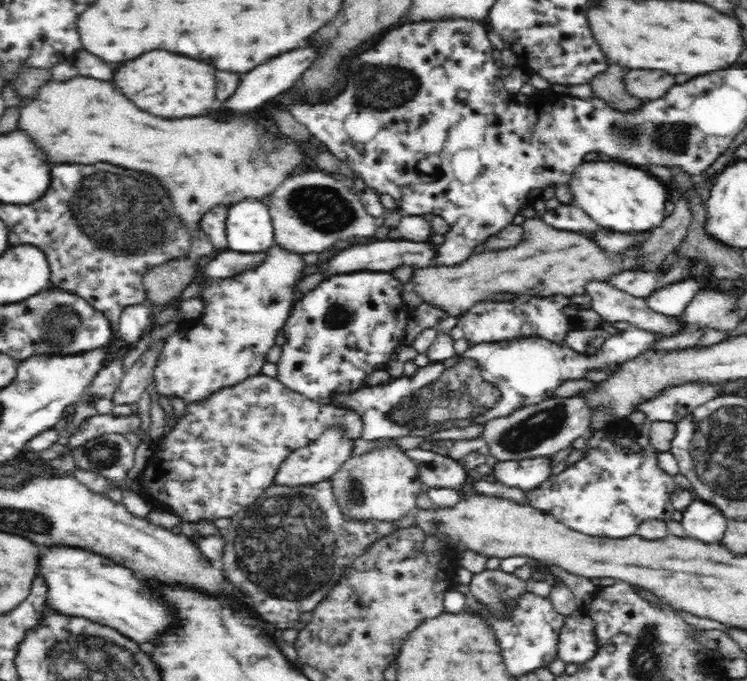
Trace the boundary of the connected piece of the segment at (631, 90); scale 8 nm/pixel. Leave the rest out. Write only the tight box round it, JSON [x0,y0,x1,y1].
[621,70,676,101]

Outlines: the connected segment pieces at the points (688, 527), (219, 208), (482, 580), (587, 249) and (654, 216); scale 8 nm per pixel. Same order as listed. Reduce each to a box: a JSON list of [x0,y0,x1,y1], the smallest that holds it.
[[682,500,727,542],[197,203,229,250],[469,568,528,614],[410,217,640,318],[574,160,668,233]]

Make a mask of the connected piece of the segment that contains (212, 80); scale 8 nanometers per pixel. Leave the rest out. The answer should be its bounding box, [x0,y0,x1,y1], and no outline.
[114,50,216,118]

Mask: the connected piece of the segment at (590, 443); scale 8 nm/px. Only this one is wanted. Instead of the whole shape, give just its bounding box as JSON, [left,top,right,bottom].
[524,428,678,537]

